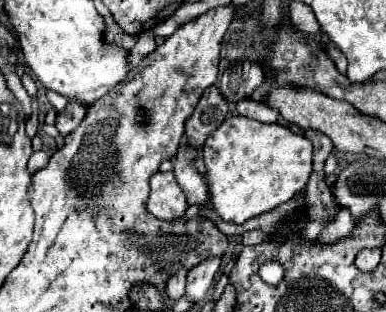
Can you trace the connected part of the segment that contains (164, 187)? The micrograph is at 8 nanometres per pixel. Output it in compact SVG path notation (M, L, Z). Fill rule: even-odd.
M157 172L151 176L151 194L147 210L161 220L177 220L185 214L187 202L173 172Z

